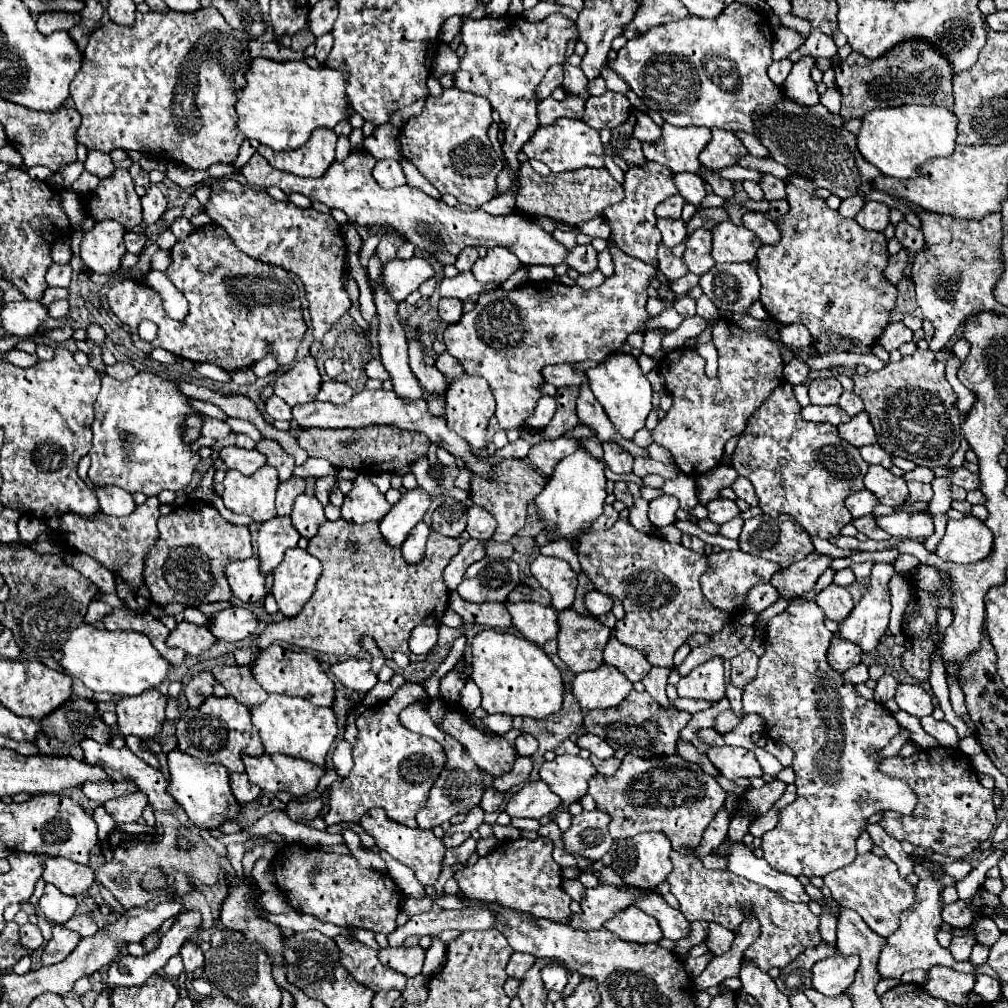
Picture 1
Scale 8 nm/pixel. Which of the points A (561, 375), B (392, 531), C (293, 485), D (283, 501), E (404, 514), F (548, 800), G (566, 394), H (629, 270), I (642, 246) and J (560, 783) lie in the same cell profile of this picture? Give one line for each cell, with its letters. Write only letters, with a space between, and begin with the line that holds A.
A
B E
C D
F
G
H
I
J

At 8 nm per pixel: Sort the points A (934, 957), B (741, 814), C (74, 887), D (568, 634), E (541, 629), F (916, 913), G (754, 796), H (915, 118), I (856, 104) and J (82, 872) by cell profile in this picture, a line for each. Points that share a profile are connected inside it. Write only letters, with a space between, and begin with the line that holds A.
A F
B G
C J
D
E
H
I

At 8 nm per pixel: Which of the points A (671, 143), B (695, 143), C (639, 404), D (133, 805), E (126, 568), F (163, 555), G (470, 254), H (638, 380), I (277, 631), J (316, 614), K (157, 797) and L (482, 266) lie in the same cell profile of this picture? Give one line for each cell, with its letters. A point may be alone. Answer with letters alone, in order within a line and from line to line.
A B
C H
D
E
F
G
I J
K
L

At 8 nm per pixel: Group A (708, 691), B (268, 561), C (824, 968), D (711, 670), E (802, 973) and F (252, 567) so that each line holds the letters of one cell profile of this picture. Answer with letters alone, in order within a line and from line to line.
A D
B
C
E
F

